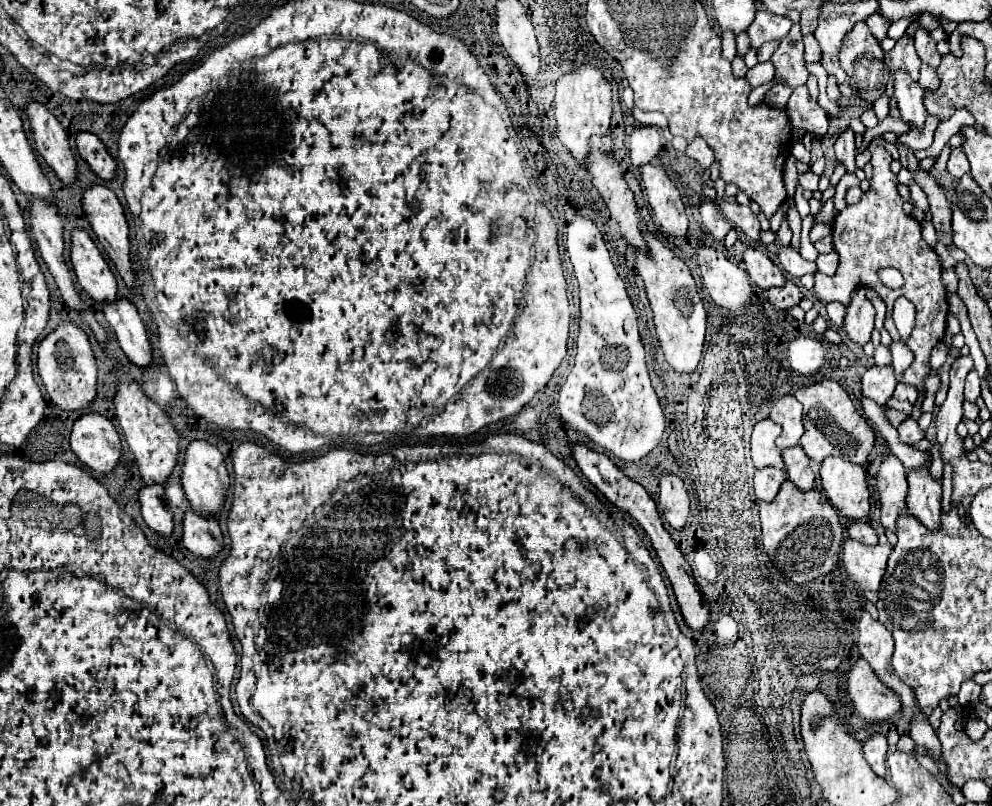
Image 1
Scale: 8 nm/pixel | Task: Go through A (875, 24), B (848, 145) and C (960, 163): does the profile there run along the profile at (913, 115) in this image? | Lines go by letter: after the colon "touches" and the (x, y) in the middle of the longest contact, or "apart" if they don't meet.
A: apart
B: apart
C: apart

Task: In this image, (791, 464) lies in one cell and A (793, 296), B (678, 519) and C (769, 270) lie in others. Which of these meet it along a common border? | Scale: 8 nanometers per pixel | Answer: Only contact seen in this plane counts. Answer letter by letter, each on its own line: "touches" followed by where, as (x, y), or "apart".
A: apart
B: apart
C: apart

